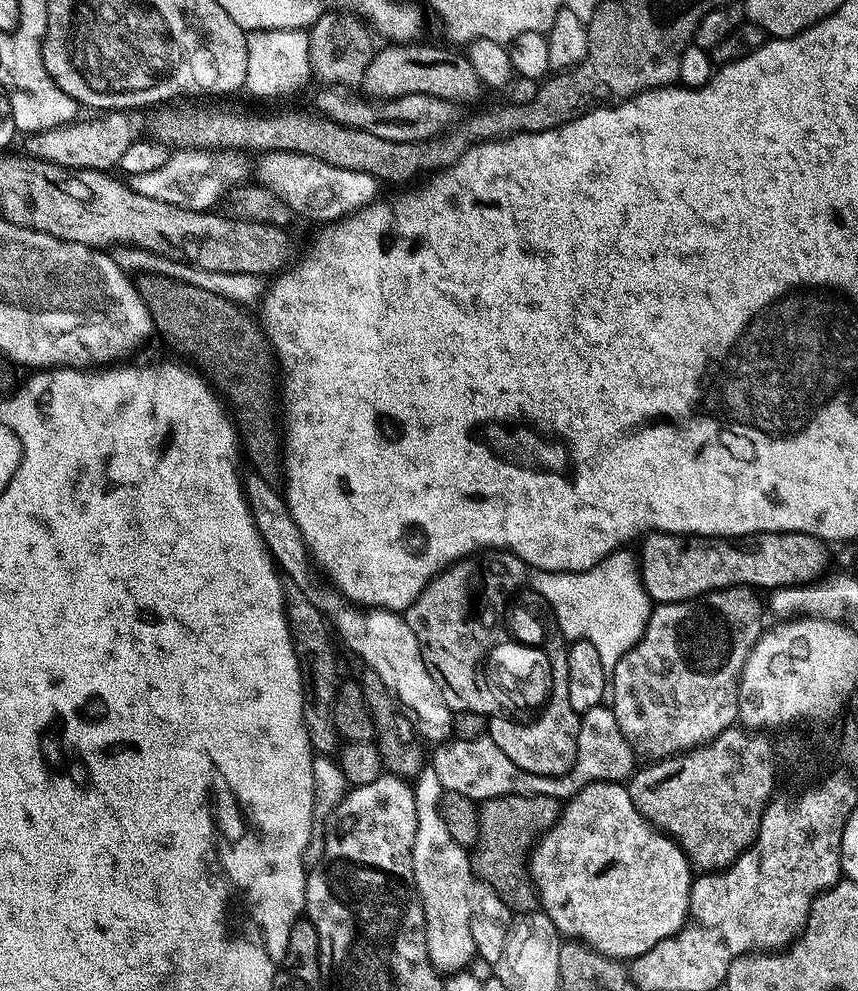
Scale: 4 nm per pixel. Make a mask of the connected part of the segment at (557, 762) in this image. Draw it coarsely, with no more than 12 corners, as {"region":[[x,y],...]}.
{"region":[[552,703],[536,720],[487,721],[487,739],[525,777],[569,775],[572,744],[552,744]]}

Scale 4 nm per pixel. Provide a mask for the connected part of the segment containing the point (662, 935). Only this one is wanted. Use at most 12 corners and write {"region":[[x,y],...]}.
{"region":[[627,787],[536,841],[539,907],[630,962],[689,919],[694,869]]}

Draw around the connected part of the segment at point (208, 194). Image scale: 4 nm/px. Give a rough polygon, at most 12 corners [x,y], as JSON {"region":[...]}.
{"region":[[188,147],[127,177],[146,198],[192,211],[249,183],[243,151]]}

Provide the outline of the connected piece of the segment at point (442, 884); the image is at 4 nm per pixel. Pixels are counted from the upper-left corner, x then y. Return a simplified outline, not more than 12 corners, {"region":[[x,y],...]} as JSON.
{"region":[[435,779],[415,783],[413,889],[444,974],[475,959],[471,857]]}

